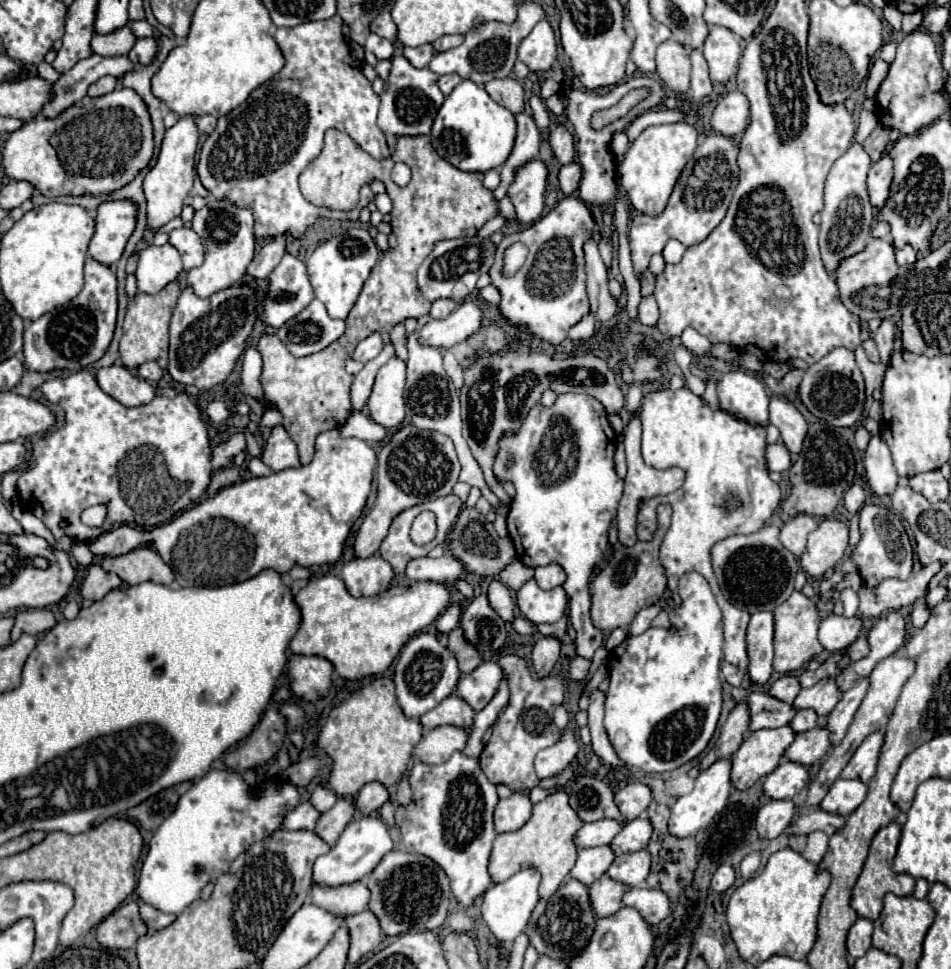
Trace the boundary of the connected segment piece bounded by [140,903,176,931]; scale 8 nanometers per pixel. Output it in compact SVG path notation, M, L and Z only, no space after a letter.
M144 903L140 905L140 911L142 911L142 919L146 919L146 923L154 927L154 931L168 927L176 919L174 915L162 915L162 911L154 911L154 907L146 907Z

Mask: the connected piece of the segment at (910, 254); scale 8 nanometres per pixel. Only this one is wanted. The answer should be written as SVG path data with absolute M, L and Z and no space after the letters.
M904 245L902 249L898 249L896 261L898 261L898 265L912 265L916 261L916 251L912 249L912 245Z

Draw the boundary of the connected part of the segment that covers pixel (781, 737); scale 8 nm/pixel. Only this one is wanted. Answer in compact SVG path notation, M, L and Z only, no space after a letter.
M790 725L750 733L740 749L730 757L732 787L742 791L770 775L780 765L780 757L794 737L796 735L790 731Z

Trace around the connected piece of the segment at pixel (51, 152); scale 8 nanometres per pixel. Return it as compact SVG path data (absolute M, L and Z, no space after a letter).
M118 87L102 97L84 97L58 117L36 117L10 133L2 145L6 177L28 181L46 197L114 193L152 159L152 123L136 91Z

